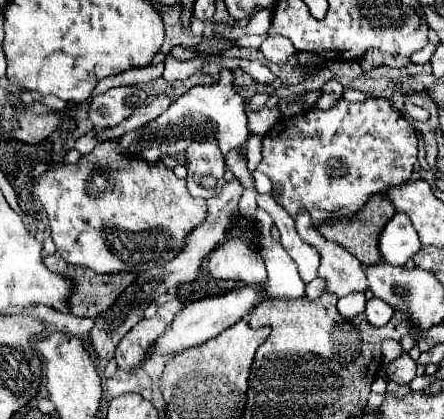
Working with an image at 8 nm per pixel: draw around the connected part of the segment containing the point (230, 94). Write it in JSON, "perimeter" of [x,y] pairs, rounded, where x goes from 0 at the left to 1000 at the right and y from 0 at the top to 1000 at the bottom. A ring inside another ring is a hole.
{"perimeter":[[[473,200],[473,205],[432,205],[414,229],[405,229],[356,286],[338,291],[306,315],[279,320],[270,329],[275,363],[311,368],[338,387],[360,382],[365,368],[401,368],[414,363],[432,329],[477,325],[491,334],[500,368],[514,368],[523,353],[545,348],[559,334],[554,272],[550,272],[550,234],[536,229],[523,200]],[[374,329],[374,339],[365,339]]]}

